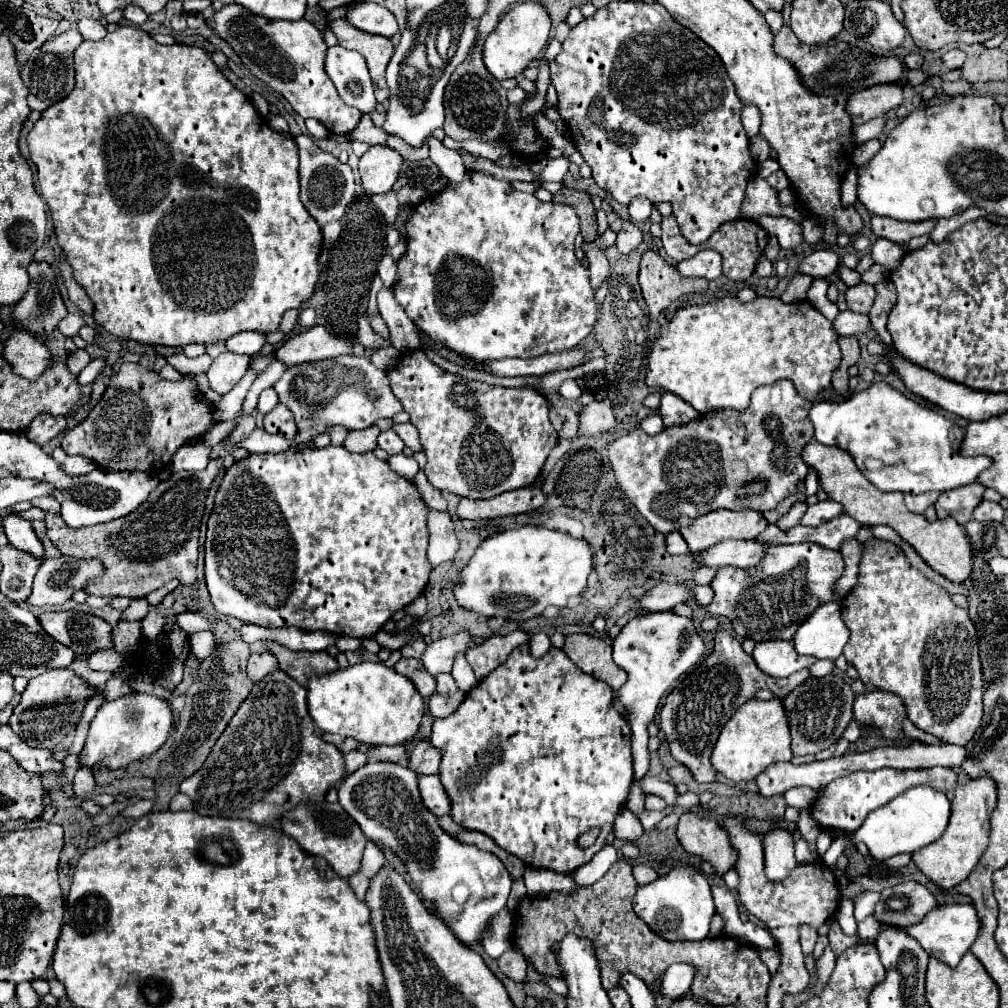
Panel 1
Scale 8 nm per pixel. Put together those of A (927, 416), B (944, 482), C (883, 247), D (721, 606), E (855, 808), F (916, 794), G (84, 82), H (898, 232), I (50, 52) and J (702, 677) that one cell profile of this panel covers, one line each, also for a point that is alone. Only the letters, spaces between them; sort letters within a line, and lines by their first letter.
A B
C
D
E
F
G
H
I
J

